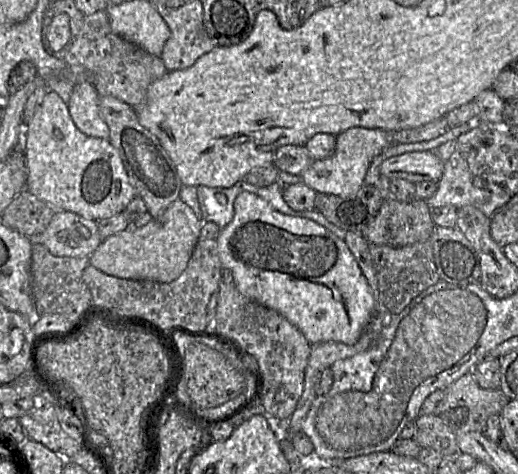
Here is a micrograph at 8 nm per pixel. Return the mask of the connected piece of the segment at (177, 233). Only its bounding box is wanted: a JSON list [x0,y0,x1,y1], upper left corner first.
[89,198,202,283]

